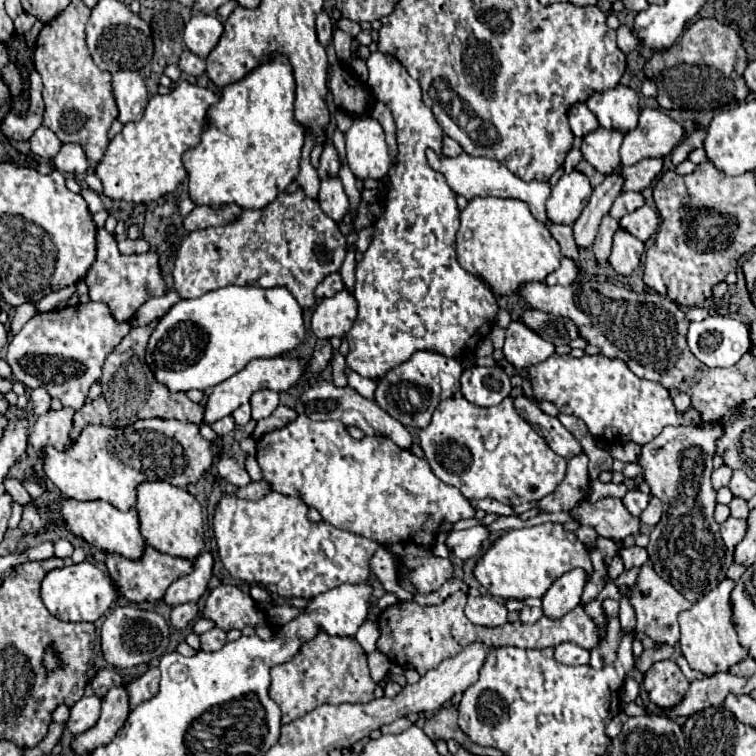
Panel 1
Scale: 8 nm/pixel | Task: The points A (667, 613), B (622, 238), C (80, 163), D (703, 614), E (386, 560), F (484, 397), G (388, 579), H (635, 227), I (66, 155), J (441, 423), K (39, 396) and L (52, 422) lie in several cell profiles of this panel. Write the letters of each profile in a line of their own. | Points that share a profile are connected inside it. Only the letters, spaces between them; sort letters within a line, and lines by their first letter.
A
B
C I
D
E G
F
H
J
K
L

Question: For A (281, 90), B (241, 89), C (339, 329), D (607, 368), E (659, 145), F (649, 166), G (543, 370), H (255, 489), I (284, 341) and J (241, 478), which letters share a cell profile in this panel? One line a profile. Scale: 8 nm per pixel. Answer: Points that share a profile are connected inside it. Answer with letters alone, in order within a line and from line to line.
A B
C
D G
E
F
H
I
J

